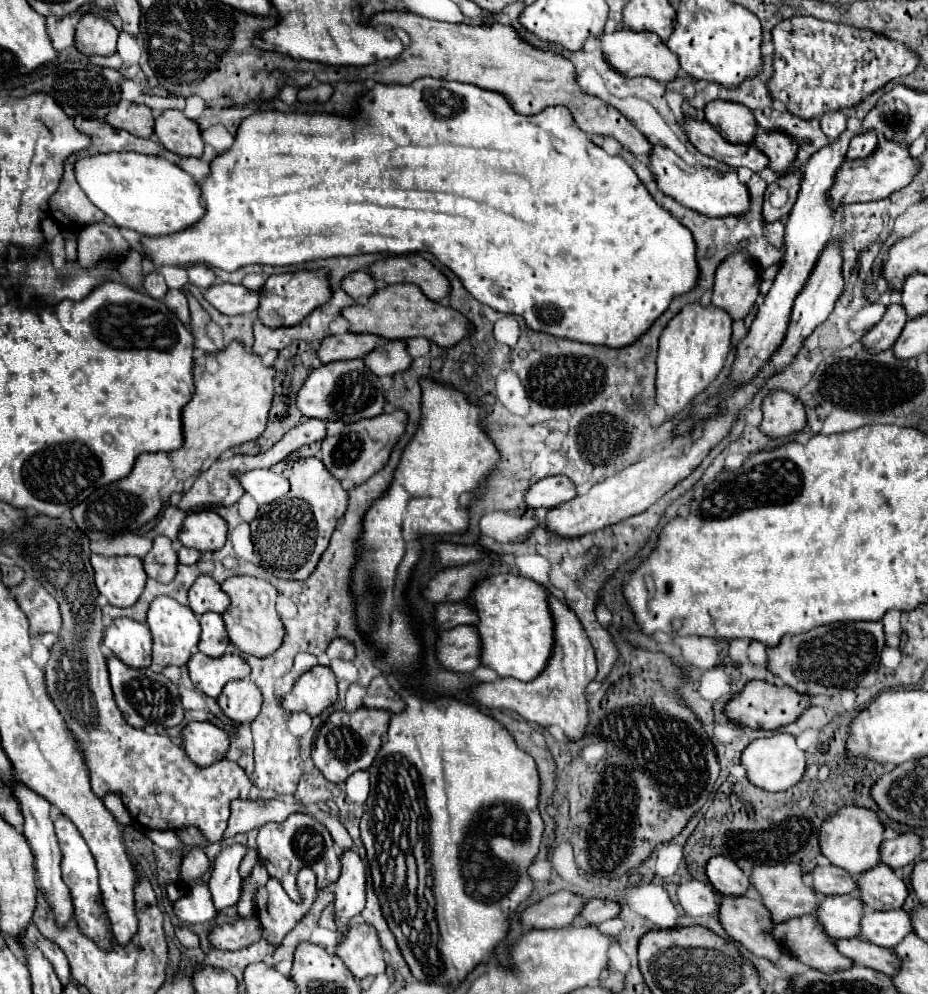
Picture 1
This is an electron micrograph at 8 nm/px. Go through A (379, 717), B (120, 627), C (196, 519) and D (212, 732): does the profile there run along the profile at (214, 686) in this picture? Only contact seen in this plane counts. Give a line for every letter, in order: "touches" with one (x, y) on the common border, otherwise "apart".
A: apart
B: apart
C: apart
D: apart

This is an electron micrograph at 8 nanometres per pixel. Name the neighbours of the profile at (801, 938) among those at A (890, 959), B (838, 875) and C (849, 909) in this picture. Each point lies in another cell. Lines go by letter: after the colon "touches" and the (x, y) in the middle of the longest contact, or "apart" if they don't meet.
A: touches (842, 953)
B: apart
C: touches (823, 927)

